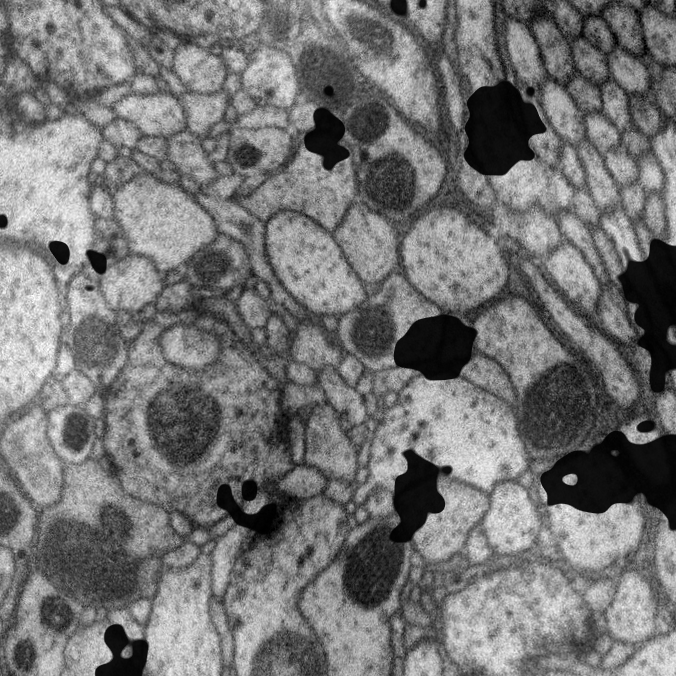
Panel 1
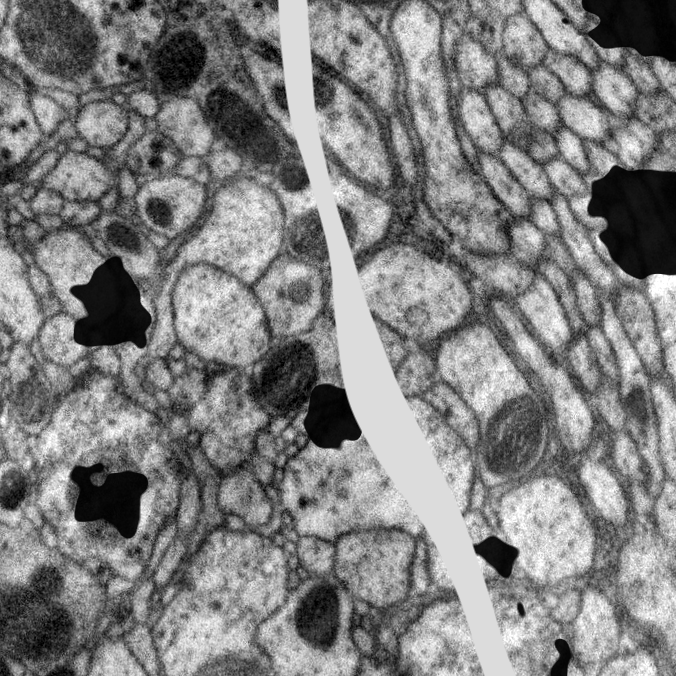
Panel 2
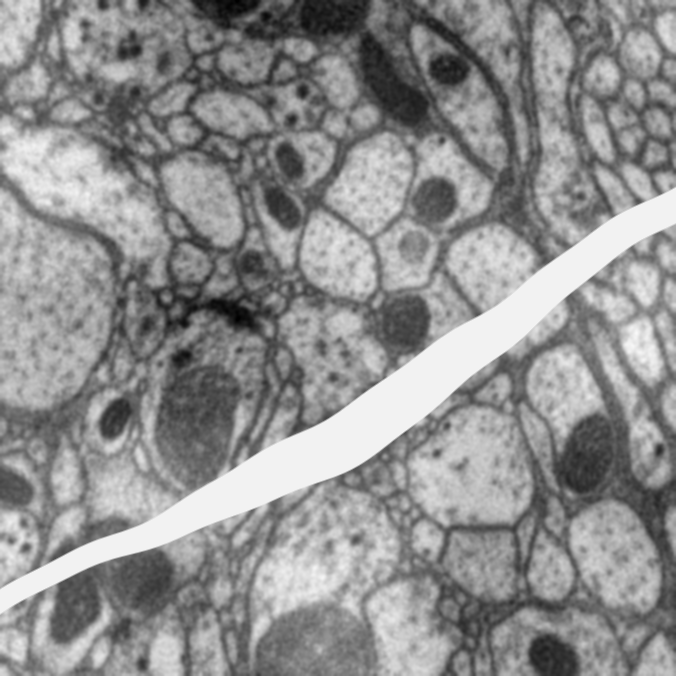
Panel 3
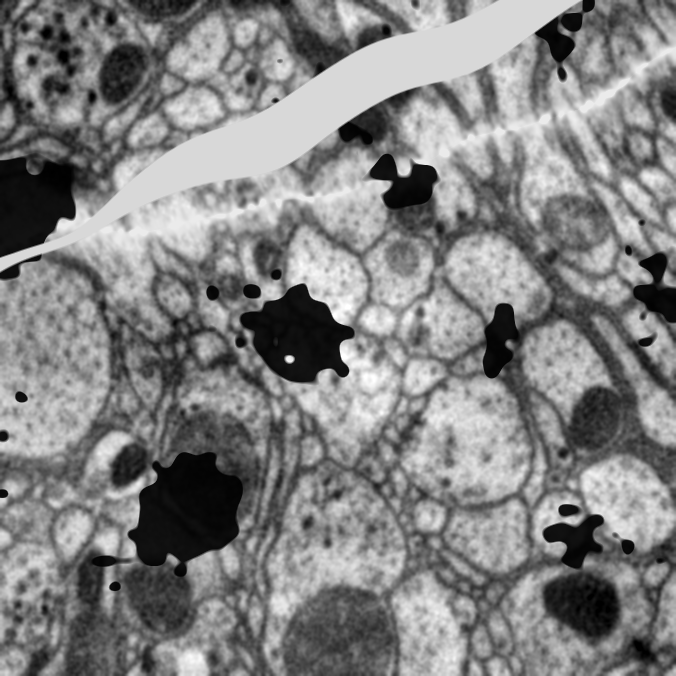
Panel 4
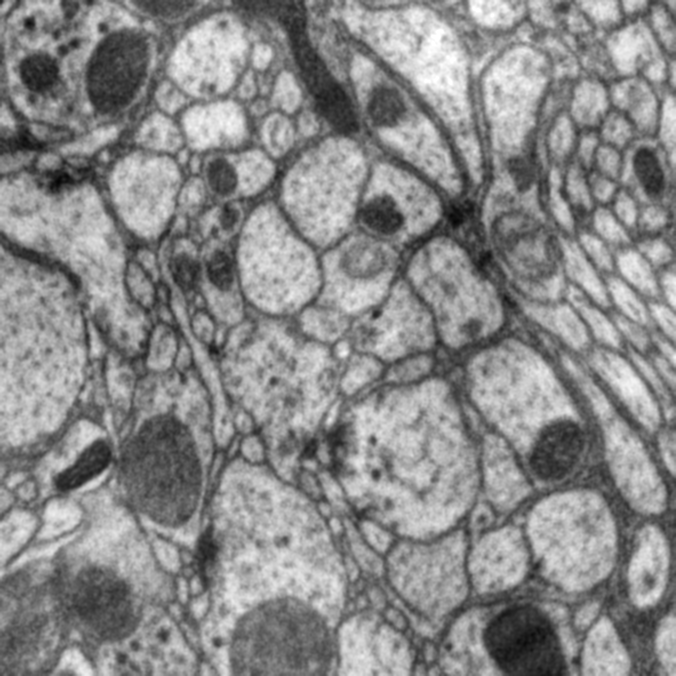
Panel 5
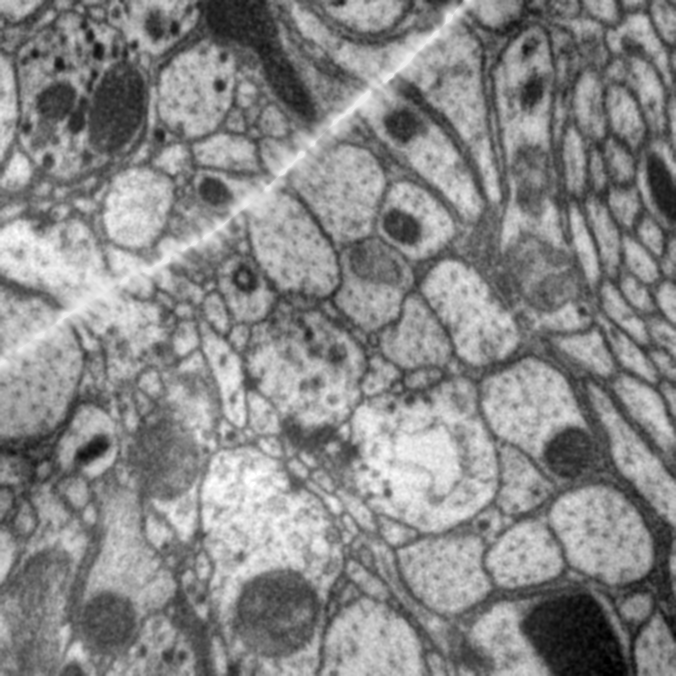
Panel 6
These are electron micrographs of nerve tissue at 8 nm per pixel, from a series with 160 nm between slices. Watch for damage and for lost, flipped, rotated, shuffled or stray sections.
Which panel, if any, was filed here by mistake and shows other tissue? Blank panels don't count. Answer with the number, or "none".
none

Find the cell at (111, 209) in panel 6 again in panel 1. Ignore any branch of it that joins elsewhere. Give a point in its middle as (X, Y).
(165, 222)

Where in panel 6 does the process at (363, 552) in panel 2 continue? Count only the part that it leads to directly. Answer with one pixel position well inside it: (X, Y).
(441, 568)

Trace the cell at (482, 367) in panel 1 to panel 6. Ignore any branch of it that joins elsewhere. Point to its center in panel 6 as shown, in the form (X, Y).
(524, 490)

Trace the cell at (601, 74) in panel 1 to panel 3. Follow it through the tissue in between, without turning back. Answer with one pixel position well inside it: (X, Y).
(657, 121)

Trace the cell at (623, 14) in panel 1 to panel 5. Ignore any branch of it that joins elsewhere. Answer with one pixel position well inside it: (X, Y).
(631, 96)

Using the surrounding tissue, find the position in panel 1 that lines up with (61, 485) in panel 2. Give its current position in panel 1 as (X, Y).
(128, 433)

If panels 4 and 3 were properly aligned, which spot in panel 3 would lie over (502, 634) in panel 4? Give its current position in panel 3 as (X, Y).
(484, 672)

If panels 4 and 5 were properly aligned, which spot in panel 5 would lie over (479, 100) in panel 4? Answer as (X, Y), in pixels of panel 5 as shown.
(458, 108)

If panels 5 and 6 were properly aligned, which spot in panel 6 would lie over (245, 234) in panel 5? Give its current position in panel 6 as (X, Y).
(261, 222)

